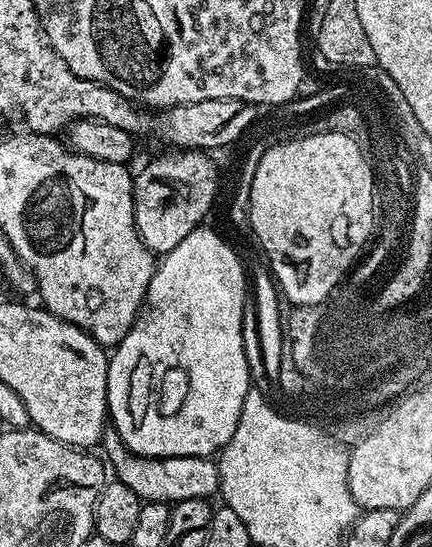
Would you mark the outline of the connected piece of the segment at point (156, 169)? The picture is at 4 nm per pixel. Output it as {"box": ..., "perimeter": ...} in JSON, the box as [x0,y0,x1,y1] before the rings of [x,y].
{"box":[134,149,218,253],"perimeter":[[[183,149],[148,163],[134,179],[134,223],[142,243],[150,253],[172,252],[188,232],[203,225],[206,213],[218,194],[218,170],[209,153]]]}

